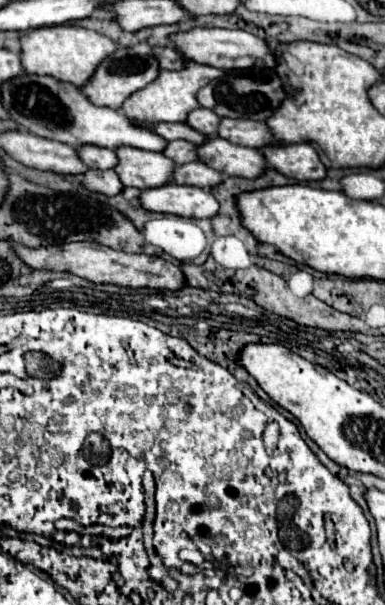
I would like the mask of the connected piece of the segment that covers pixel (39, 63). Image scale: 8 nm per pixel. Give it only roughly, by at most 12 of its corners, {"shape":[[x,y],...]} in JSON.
{"shape":[[54,25],[20,37],[26,73],[80,87],[116,43]]}

